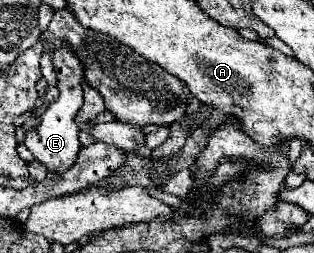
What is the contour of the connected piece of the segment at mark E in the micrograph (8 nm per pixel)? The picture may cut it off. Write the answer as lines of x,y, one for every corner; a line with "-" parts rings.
63,44
59,50
53,52
53,66
57,76
59,98
47,106
41,114
41,126
37,130
29,130
25,134
25,146
33,152
35,160
39,160
49,172
65,172
77,160
79,154
79,126
75,124
75,116
83,104
83,90
81,84
85,82
85,66
79,62
75,52

